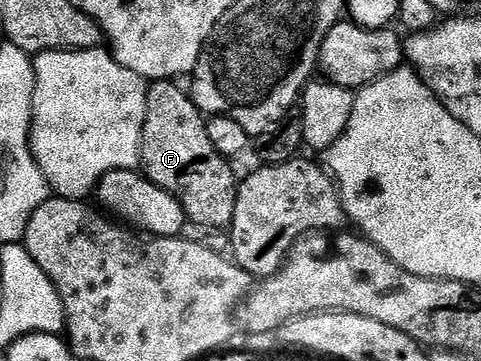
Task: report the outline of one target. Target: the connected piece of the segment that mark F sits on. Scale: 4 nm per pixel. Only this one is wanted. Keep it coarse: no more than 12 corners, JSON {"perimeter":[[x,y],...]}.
{"perimeter":[[175,80],[149,84],[139,168],[206,231],[238,176]]}

